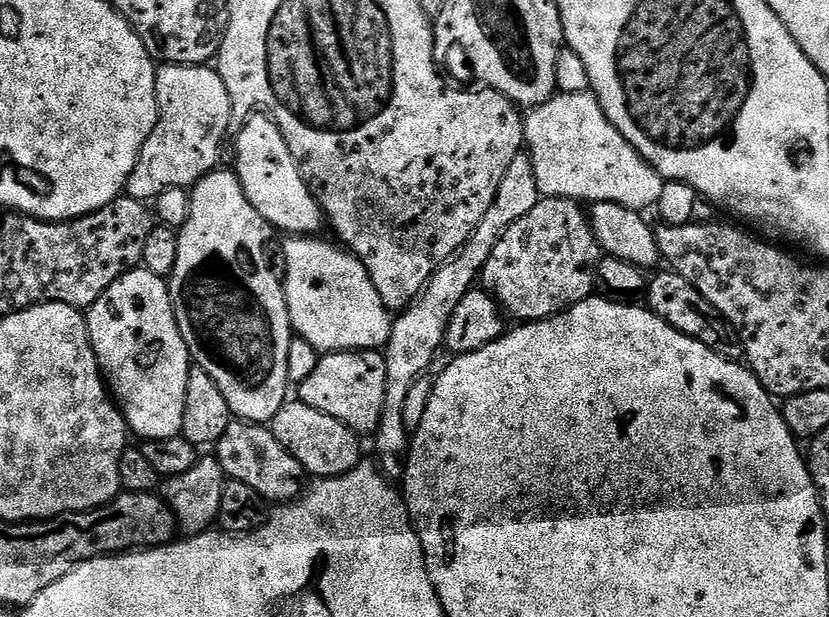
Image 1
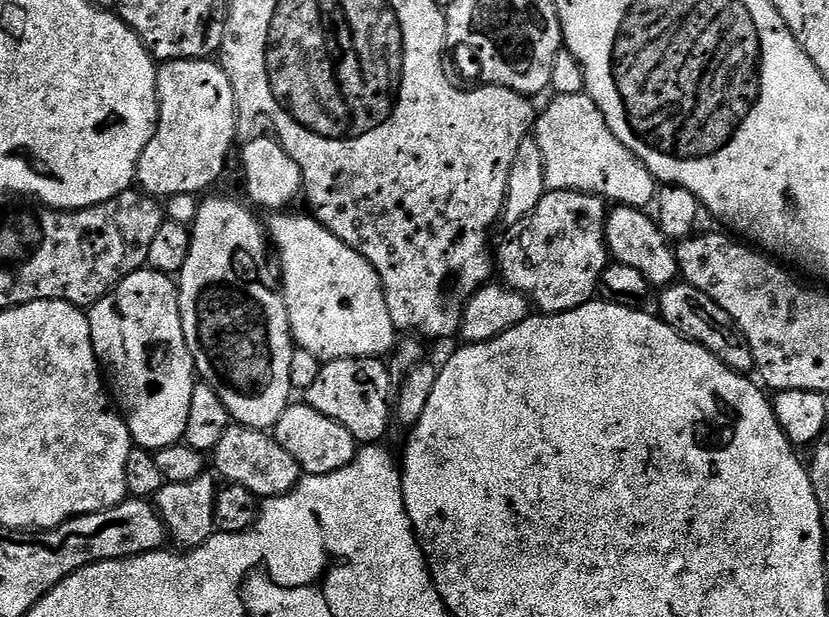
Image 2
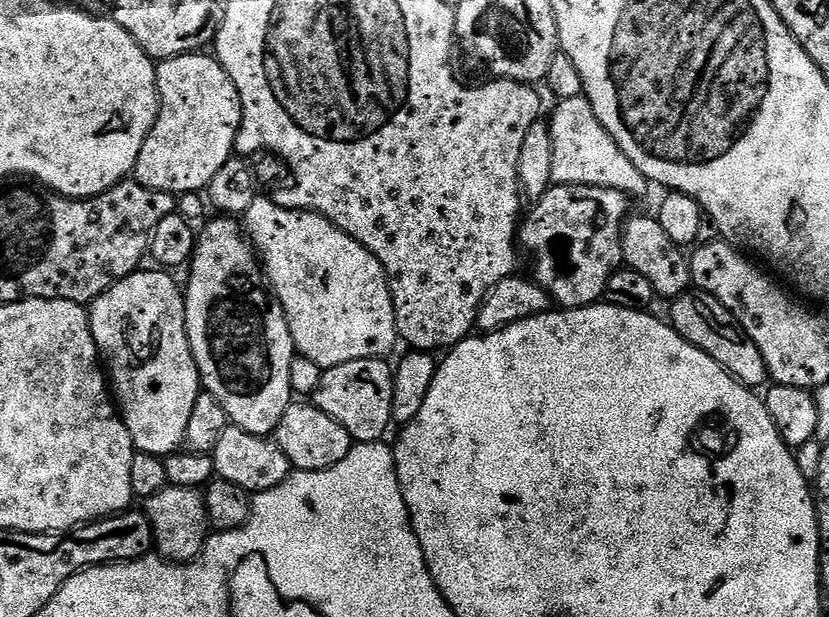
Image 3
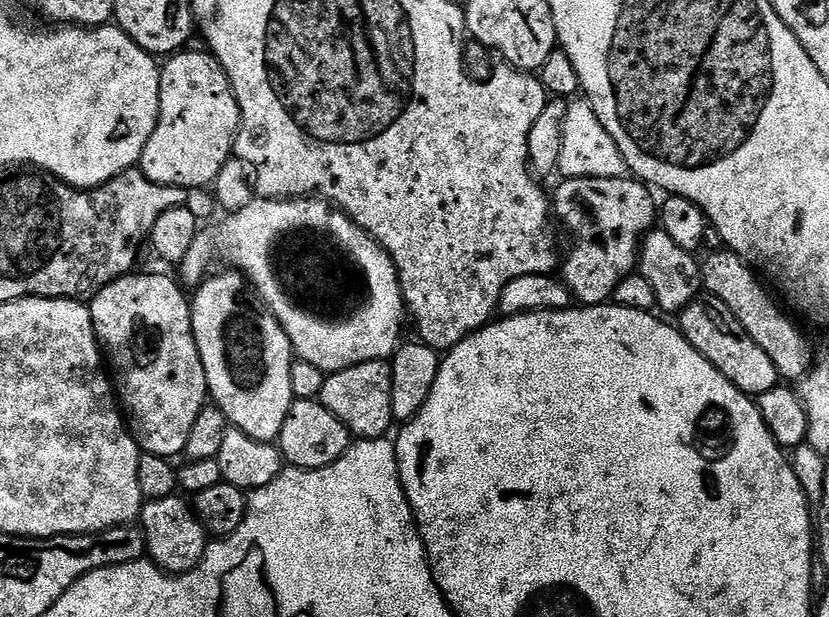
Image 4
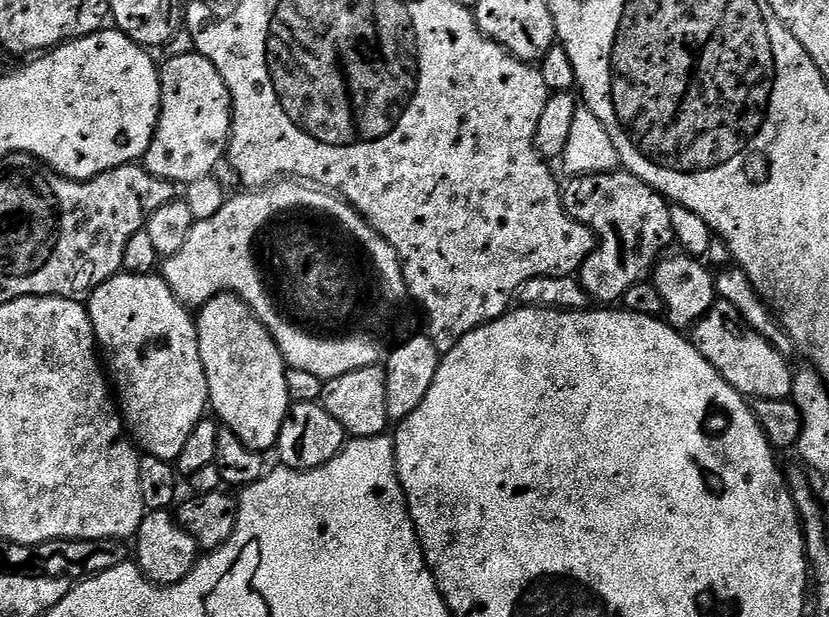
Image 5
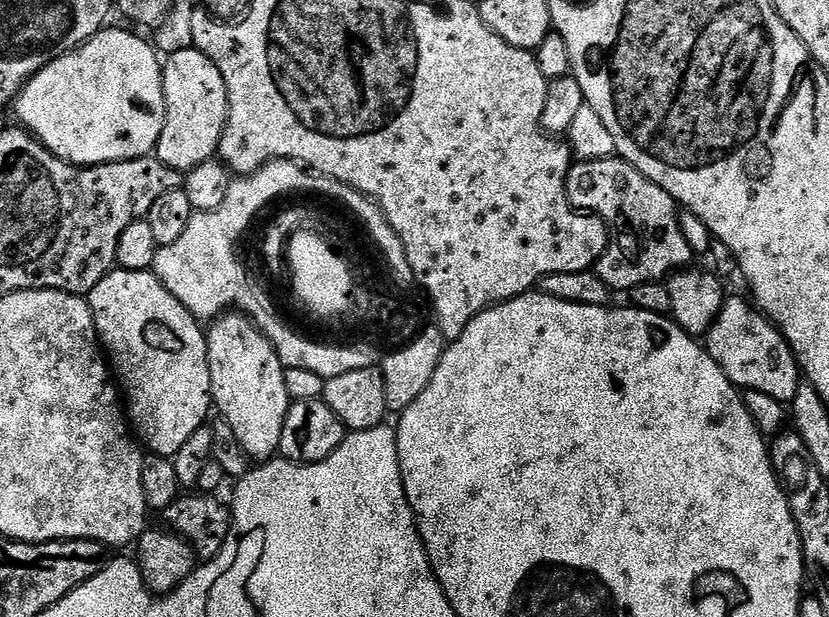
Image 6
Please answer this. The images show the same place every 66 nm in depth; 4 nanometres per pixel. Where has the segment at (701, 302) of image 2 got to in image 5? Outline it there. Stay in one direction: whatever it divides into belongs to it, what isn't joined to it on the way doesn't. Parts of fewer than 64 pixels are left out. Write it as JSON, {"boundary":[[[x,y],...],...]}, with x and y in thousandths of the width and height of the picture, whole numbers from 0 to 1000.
{"boundary":[[[865,485],[864,493],[840,525],[837,556],[841,567],[900,645],[952,647],[955,639],[958,596],[951,592],[942,566],[931,558],[916,538],[905,530],[895,509],[875,486]]]}

